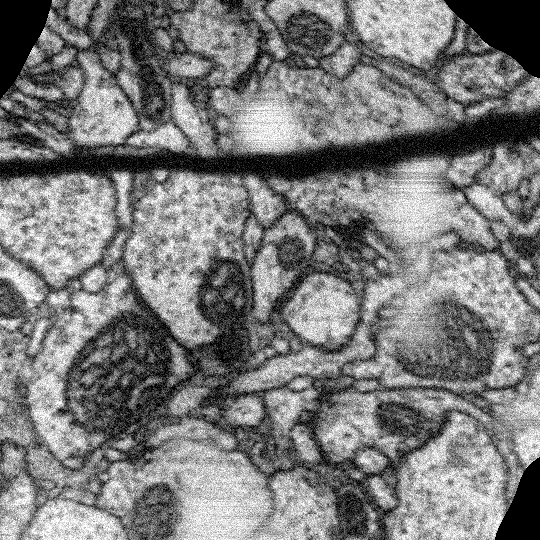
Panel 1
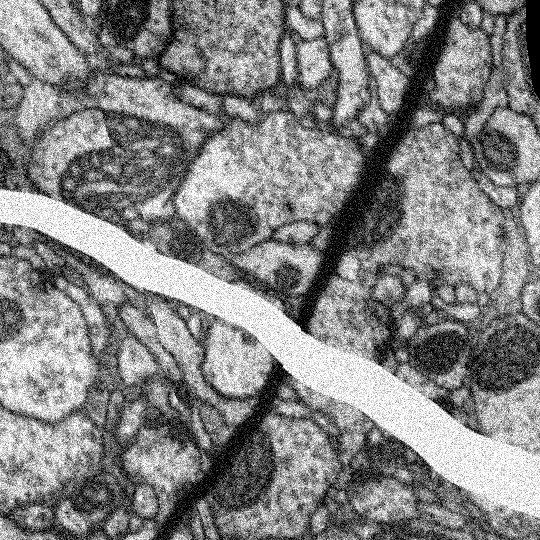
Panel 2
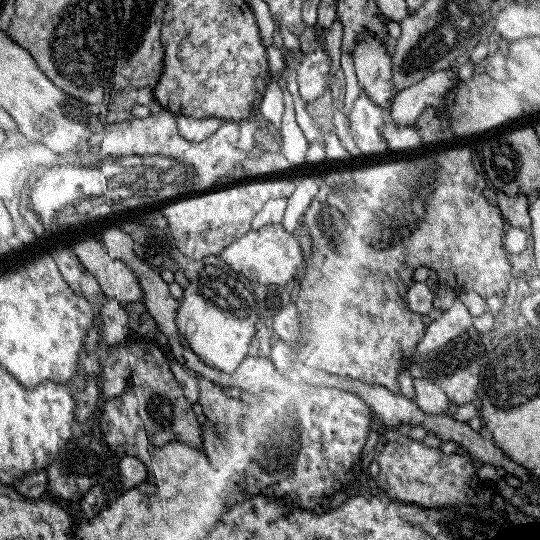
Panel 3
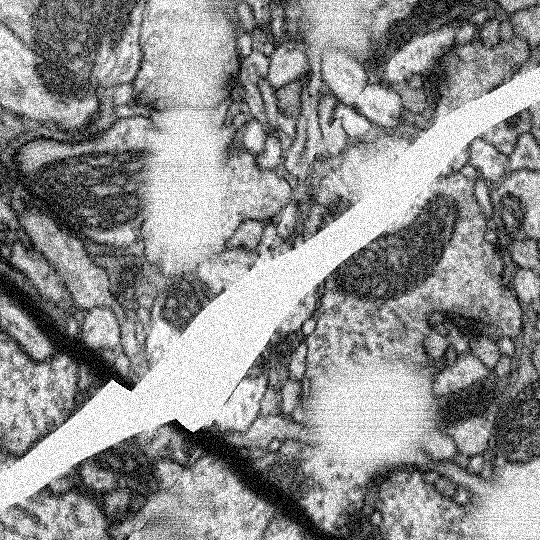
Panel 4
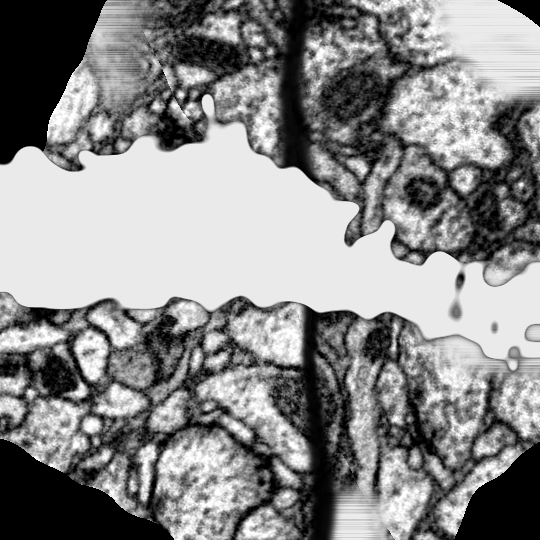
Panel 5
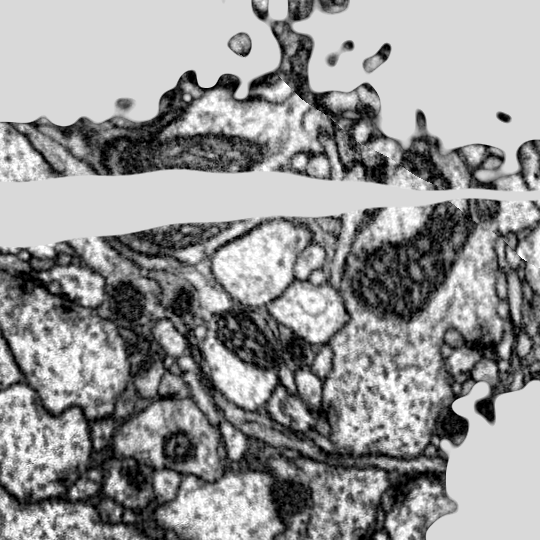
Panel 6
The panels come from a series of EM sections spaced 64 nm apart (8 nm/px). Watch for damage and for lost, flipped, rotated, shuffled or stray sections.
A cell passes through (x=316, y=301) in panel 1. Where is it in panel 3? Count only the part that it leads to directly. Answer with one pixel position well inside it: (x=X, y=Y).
(x=217, y=319)

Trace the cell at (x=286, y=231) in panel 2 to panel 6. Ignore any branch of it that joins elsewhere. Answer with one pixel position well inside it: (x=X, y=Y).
(x=313, y=258)

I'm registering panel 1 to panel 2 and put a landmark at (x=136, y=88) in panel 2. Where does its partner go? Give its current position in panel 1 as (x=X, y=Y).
(x=68, y=316)

